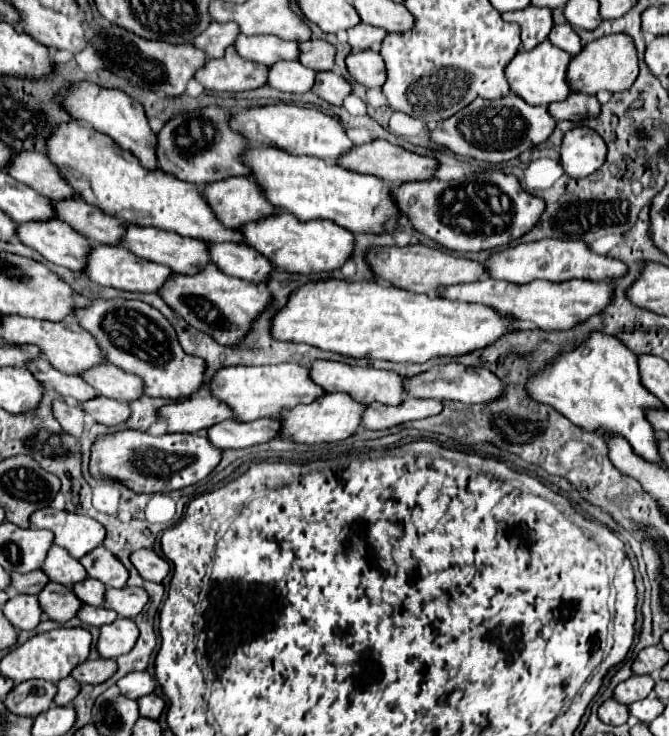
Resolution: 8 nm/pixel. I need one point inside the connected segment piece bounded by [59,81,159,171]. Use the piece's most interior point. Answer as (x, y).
(112, 112)

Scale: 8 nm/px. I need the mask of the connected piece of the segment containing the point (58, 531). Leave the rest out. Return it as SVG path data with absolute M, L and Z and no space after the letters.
M53 507L39 509L31 515L31 525L55 533L55 545L65 547L71 557L81 559L91 549L99 547L105 539L105 527L85 515L57 511Z

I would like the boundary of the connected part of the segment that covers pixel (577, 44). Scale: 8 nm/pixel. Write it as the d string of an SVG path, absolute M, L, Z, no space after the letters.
M555 25L549 33L549 41L555 47L567 51L569 55L577 55L583 49L581 37L575 33L575 29L571 25Z

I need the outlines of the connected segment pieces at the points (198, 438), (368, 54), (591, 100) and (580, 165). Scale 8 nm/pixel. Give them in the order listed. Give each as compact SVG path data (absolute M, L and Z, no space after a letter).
M127 429L127 431L119 431L113 435L99 437L95 441L89 469L95 477L121 481L123 485L127 485L135 493L167 493L167 491L183 489L187 485L199 483L219 465L219 461L221 461L221 449L213 447L205 435L199 435L199 433L167 433L167 435L155 437L149 433Z
M367 49L361 53L351 53L347 57L347 69L357 83L361 83L369 89L381 89L383 87L385 61L377 51Z
M571 93L567 97L567 101L549 105L549 113L557 121L565 119L565 121L573 121L573 123L579 123L589 117L597 117L599 109L601 109L601 103L597 101L597 97L583 95L583 93Z
M575 127L563 137L561 165L569 177L589 177L607 157L607 145L599 133L587 127Z

